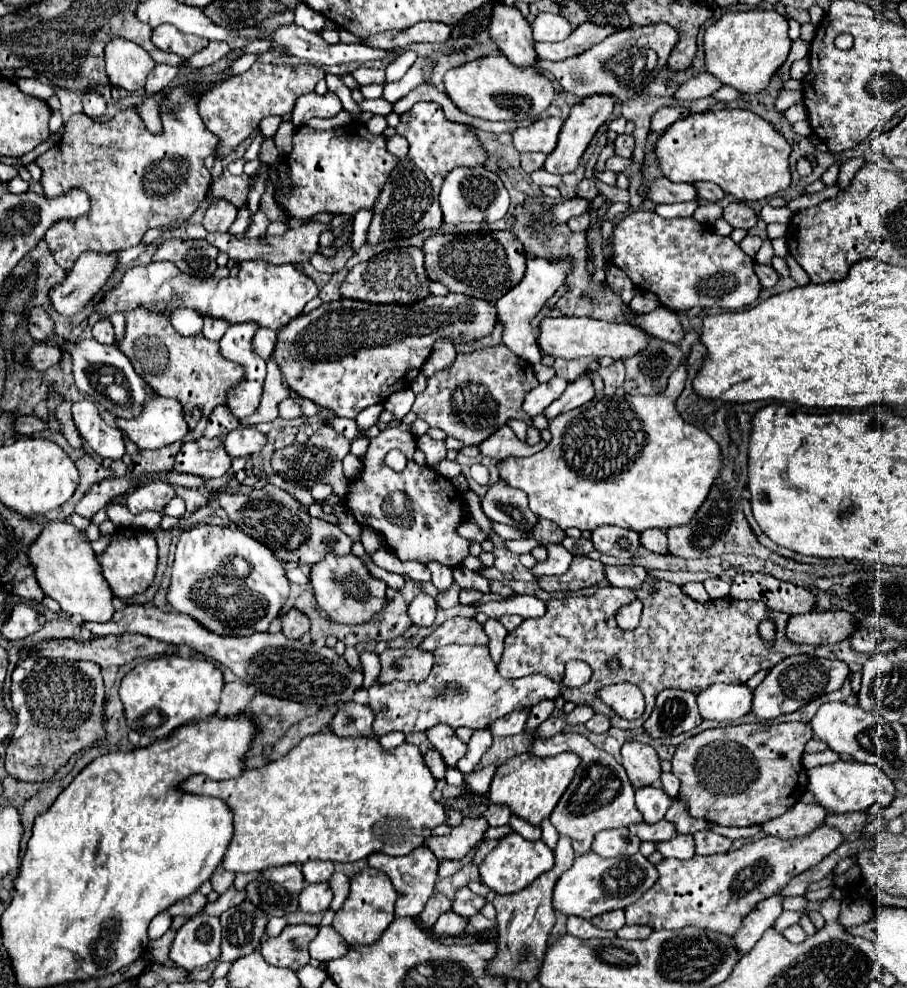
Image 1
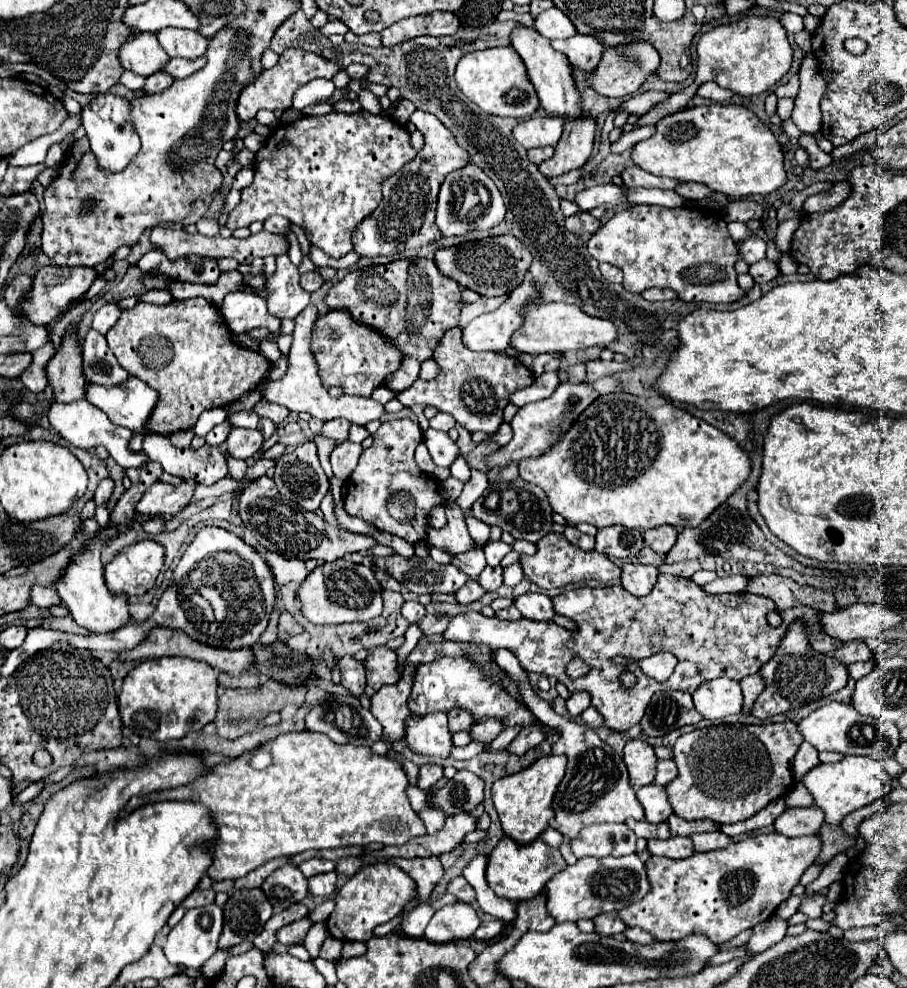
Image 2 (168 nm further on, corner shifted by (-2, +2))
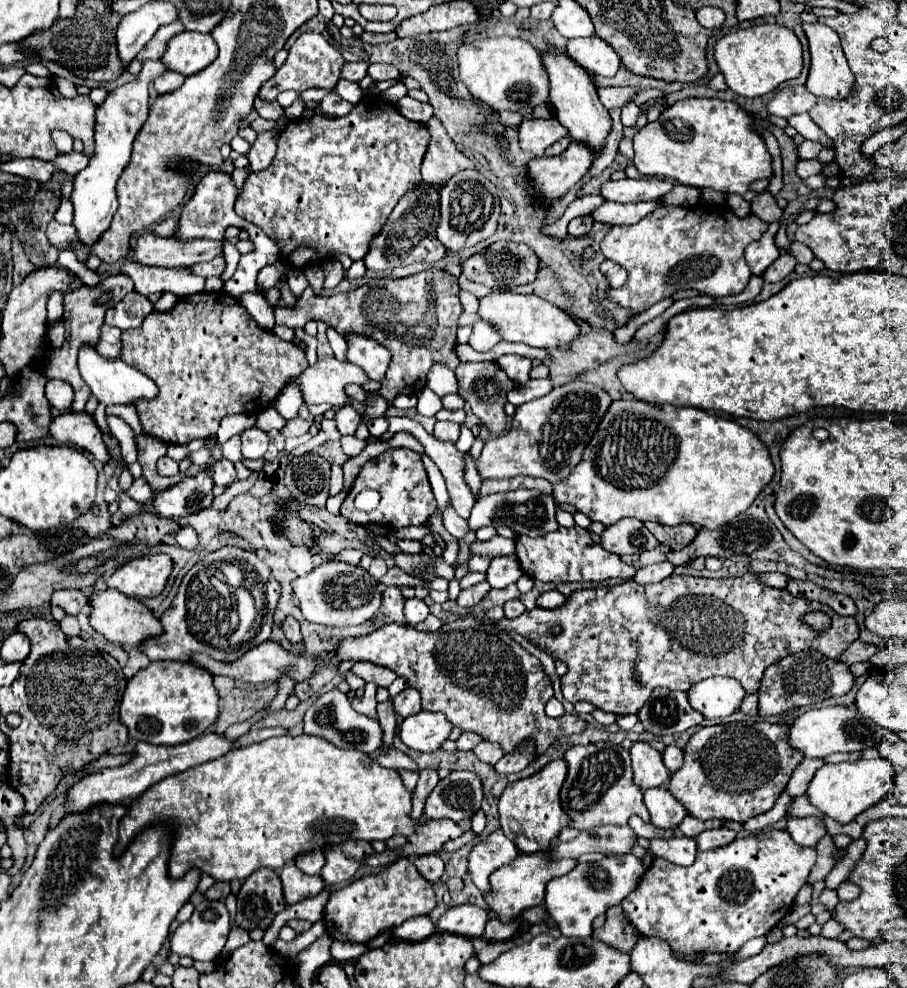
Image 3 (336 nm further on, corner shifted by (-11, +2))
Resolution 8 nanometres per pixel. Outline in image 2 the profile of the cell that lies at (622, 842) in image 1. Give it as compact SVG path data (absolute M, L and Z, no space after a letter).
M591 824L571 840L571 852L577 858L595 856L627 856L635 852L637 836L627 824Z

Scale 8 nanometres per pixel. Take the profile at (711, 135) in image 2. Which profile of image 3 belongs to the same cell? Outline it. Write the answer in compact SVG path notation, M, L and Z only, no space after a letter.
M688 98L668 106L656 122L634 136L634 166L644 176L670 178L684 186L746 194L756 180L772 180L772 154L754 130L754 116L718 98Z

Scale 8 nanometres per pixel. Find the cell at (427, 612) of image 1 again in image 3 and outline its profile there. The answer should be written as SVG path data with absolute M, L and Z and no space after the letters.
M418 598L406 600L404 616L406 616L406 620L408 620L410 626L416 626L416 624L422 622L428 614L430 614L430 610L428 610L428 606L424 604L424 600L418 600Z

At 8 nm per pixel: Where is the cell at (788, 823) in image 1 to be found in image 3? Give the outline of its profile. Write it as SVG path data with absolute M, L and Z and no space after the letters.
M806 816L806 818L788 818L788 832L800 846L816 846L818 840L826 834L826 826L822 818L818 816Z

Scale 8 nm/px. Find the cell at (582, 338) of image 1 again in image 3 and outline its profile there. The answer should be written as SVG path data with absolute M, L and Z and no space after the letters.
M492 292L480 298L480 318L494 324L500 330L500 336L508 342L522 342L534 348L558 348L570 344L580 336L580 324L574 316L566 314L552 302L538 296L524 296L512 292Z

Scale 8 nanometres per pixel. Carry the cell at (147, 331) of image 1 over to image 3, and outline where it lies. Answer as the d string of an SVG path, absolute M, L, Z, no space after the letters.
M198 292L198 294L192 294L192 296L184 296L178 300L178 304L168 310L168 312L150 312L150 316L142 322L140 328L134 328L134 330L124 330L122 332L122 362L126 362L128 366L140 370L142 374L146 374L150 380L156 382L158 386L158 396L156 400L140 400L140 404L136 404L136 410L138 410L138 416L140 416L140 422L142 422L142 428L146 434L150 436L156 436L164 442L172 442L172 444L182 444L182 442L192 442L196 438L206 438L210 434L214 434L218 430L218 424L224 416L228 414L242 414L242 412L262 412L266 410L274 398L280 394L280 390L288 384L288 380L292 380L292 376L298 376L300 372L304 372L304 368L308 366L308 360L304 356L304 350L300 350L298 346L294 346L292 342L284 342L280 340L276 334L272 334L270 330L264 330L260 328L250 316L248 312L244 312L244 308L240 308L240 302L232 296L228 296L226 292Z

